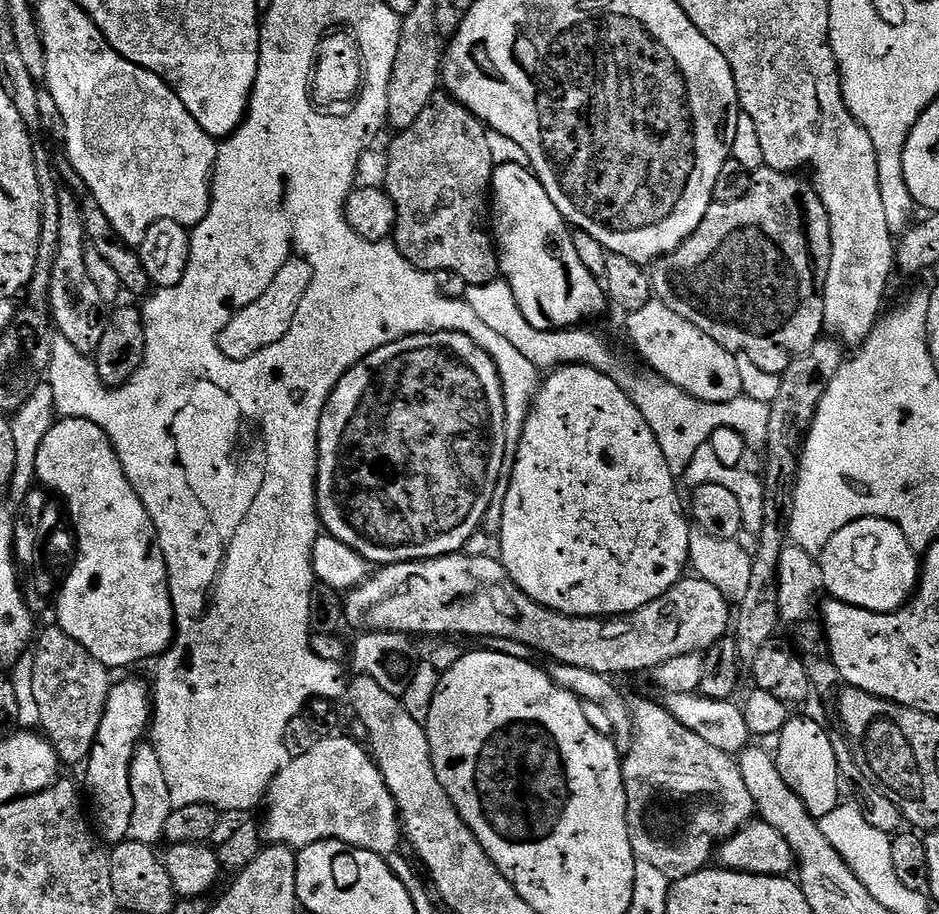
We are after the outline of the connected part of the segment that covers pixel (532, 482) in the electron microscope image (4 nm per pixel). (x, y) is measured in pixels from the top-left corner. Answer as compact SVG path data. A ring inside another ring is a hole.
M566 364L549 371L532 400L514 457L516 461L513 464L511 461L510 464L512 481L509 482L508 489L506 484L502 492L504 509L500 512L498 559L512 581L530 598L534 598L534 602L538 602L541 608L549 608L567 616L625 616L661 598L666 590L673 588L685 575L690 520L686 515L685 501L680 501L680 492L676 489L677 477L672 475L670 466L666 466L666 458L662 458L662 446L658 446L658 438L654 438L646 418L642 418L632 399L609 378L607 372L599 372L585 364Z

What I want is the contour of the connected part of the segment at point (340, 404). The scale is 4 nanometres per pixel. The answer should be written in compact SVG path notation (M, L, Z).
M419 332L416 336L407 336L401 340L390 342L386 346L382 346L378 350L371 352L365 360L359 360L349 372L347 372L338 382L338 386L330 394L330 398L324 407L324 413L320 419L320 429L318 430L318 470L316 471L316 509L320 511L320 522L323 531L327 535L338 538L338 542L346 542L346 546L350 546L350 550L354 550L363 560L367 560L369 565L383 566L386 564L405 564L411 560L433 560L439 556L451 556L460 554L465 551L464 548L468 544L468 539L476 532L476 527L484 520L484 515L488 512L488 507L492 504L492 499L497 499L498 489L501 487L500 475L505 475L506 460L504 464L504 456L506 456L506 433L504 432L504 408L503 408L503 392L502 382L499 380L498 370L492 361L491 355L482 350L481 346L475 344L474 341L464 332Z

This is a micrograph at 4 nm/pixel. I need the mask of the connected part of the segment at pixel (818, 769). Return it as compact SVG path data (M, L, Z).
M790 718L778 733L779 740L780 745L774 753L776 765L786 786L790 786L790 790L802 798L802 806L806 806L806 810L817 822L826 814L837 811L841 807L842 769L827 730L816 720Z

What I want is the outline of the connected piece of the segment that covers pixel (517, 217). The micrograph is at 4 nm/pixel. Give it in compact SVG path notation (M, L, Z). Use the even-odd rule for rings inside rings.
M497 163L492 170L490 224L500 257L500 276L514 290L514 302L530 326L550 330L587 325L587 320L604 312L605 285L578 258L571 241L573 229L550 202L536 173L520 164Z

